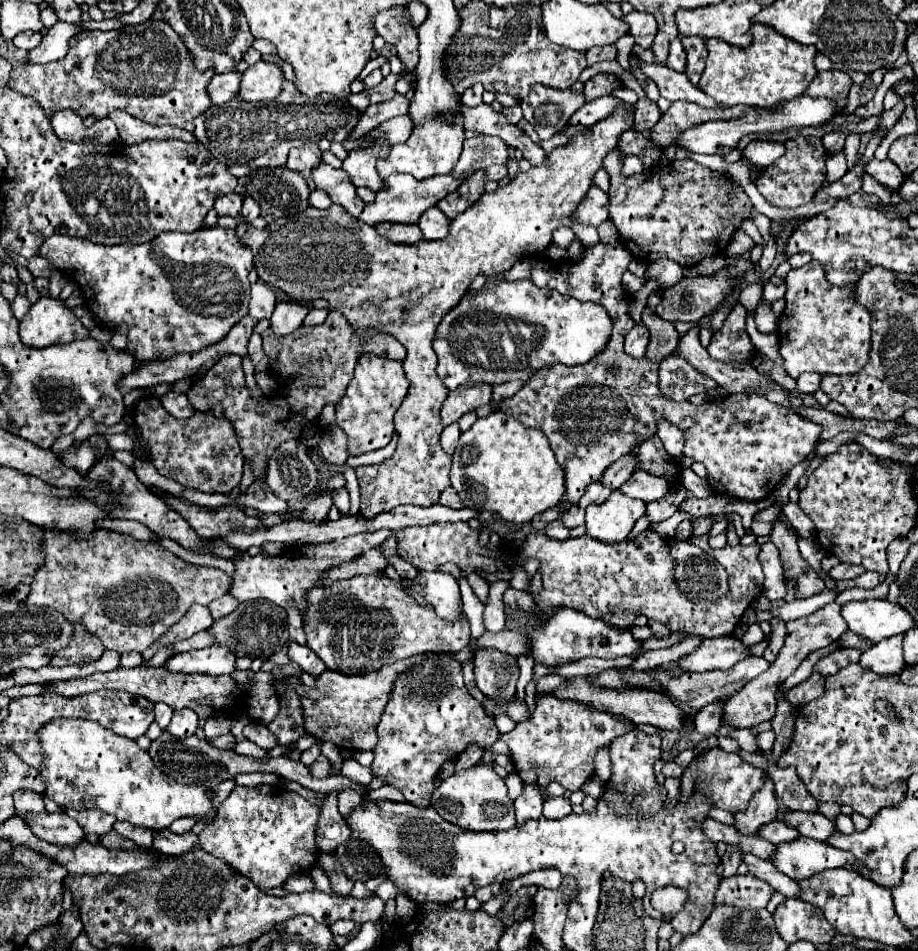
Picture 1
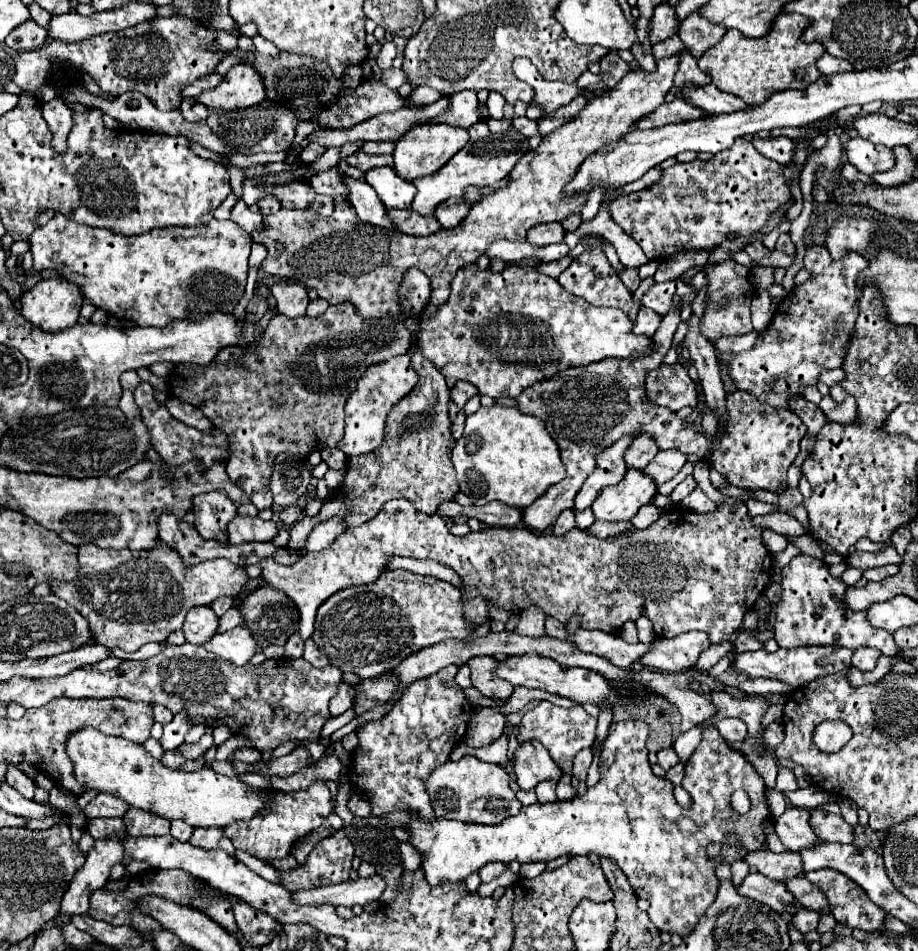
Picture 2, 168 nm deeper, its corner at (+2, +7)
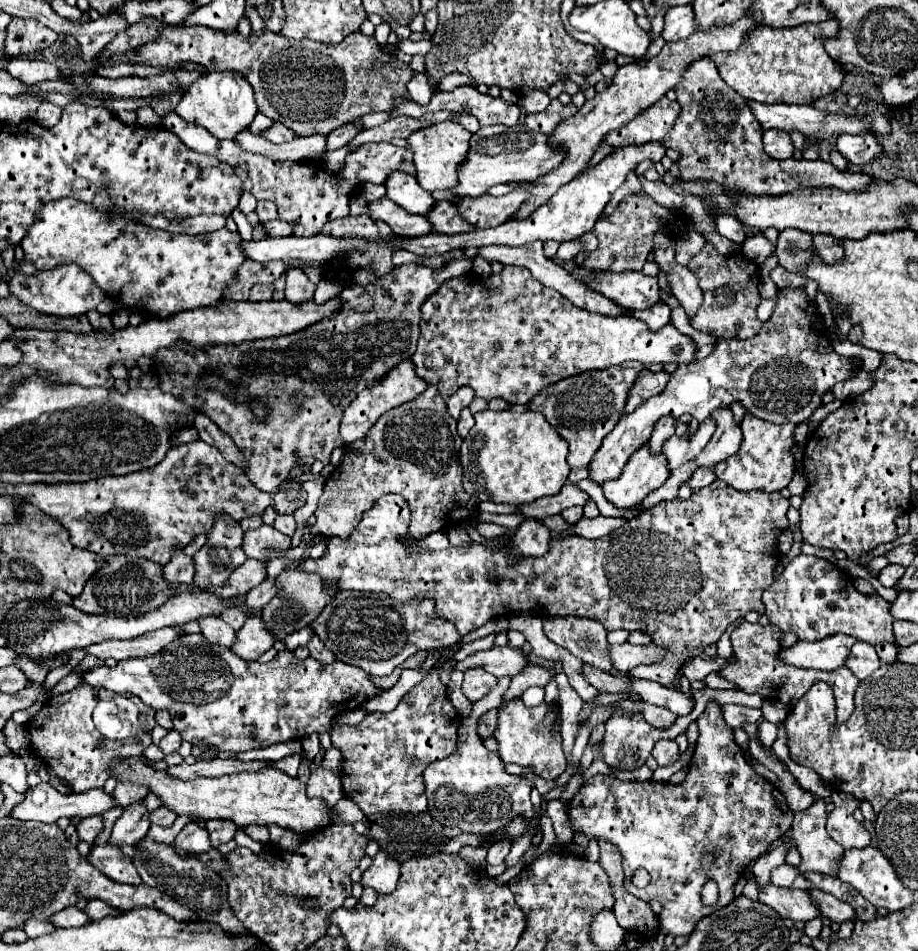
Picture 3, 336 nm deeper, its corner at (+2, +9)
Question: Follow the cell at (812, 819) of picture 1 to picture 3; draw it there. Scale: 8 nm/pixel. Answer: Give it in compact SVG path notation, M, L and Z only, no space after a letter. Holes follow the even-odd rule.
M834 791L831 795L831 801L835 809L827 817L827 833L833 841L843 845L843 849L853 849L853 847L865 847L871 845L871 835L853 817L853 811L859 807L859 801L841 791Z

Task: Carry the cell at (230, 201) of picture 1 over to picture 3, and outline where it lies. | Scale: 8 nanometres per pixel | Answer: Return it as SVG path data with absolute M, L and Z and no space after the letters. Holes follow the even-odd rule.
M281 219L267 221L267 223L259 223L259 225L267 229L267 235L269 235L269 237L287 237L287 235L293 235L291 225L285 223L285 221L281 221Z

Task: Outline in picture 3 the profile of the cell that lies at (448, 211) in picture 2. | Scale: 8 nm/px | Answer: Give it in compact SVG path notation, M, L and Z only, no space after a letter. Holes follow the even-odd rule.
M511 191L503 197L463 197L455 205L459 215L473 227L493 227L507 221L517 211L521 201L525 201L525 191Z

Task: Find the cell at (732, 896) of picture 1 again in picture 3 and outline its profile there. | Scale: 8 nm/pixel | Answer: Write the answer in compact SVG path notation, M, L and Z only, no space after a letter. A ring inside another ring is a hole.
M769 883L759 889L759 901L773 907L781 917L793 921L811 921L813 917L819 917L817 907L801 889L781 889Z

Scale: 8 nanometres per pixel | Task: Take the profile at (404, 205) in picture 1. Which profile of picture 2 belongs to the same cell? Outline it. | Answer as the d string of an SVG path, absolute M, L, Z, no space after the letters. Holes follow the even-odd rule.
M509 129L509 131L499 133L499 135L491 133L489 139L479 139L477 143L467 143L465 149L461 149L445 167L441 167L441 171L415 181L417 195L415 195L415 201L409 207L409 211L429 215L445 199L461 197L465 193L465 187L469 187L469 185L473 185L473 187L493 187L493 189L505 187L505 183L509 183L511 169L515 167L515 163L527 151L529 151L527 137L517 133L515 129Z

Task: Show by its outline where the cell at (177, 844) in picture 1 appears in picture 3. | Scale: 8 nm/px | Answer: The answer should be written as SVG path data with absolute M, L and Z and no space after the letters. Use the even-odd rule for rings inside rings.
M207 821L207 831L209 831L209 839L213 847L219 847L221 843L227 843L233 839L237 827L231 821Z

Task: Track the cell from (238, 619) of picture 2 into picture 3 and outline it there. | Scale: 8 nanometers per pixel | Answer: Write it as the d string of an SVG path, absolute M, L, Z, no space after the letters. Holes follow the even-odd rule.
M265 579L261 585L253 587L249 593L247 593L247 607L249 607L249 613L251 615L259 615L263 605L269 603L269 599L273 597L275 593L275 579Z

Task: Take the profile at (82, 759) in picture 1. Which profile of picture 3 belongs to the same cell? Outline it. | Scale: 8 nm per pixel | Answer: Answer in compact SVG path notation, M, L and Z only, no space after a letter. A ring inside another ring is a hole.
M115 757L111 761L111 777L119 783L131 781L147 787L153 795L157 795L167 809L177 815L195 817L195 819L227 819L237 827L243 825L279 825L291 831L309 831L317 825L325 825L329 819L329 807L321 805L317 799L309 799L305 795L305 785L299 779L285 777L285 773L277 769L263 769L257 773L235 773L223 777L197 777L191 781L181 781L165 771L159 771L149 763L129 765L125 759Z

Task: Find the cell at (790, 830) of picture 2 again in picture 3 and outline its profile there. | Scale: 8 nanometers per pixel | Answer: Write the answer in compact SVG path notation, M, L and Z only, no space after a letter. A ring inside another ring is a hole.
M817 799L811 807L795 813L791 829L785 833L783 839L795 843L803 873L819 871L827 875L835 875L837 871L837 857L841 857L843 849L837 845L826 830L827 811L826 801Z

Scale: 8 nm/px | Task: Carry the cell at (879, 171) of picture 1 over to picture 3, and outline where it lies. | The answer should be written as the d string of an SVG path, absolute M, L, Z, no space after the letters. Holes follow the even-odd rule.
M841 135L837 139L839 153L855 165L867 165L879 157L883 157L883 147L877 143L875 137L869 135Z

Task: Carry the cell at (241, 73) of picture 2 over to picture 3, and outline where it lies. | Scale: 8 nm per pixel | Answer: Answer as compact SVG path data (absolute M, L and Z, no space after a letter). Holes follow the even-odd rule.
M213 71L209 75L199 77L183 95L179 105L175 107L175 113L183 117L185 121L191 121L195 125L205 127L213 137L219 139L233 139L235 133L249 127L257 113L255 103L255 91L249 85L249 81L235 71Z

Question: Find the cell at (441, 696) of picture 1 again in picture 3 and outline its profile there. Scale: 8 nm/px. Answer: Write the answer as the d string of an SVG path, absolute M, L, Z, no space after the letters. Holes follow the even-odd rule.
M431 669L421 683L417 683L389 713L369 713L365 719L355 725L335 725L331 729L333 747L337 747L345 757L345 767L341 773L341 785L345 795L355 801L365 815L373 813L427 813L427 799L425 799L425 785L423 785L423 769L437 761L453 755L457 743L457 729L459 729L459 713L451 705L447 697L447 687L439 679L439 669Z

